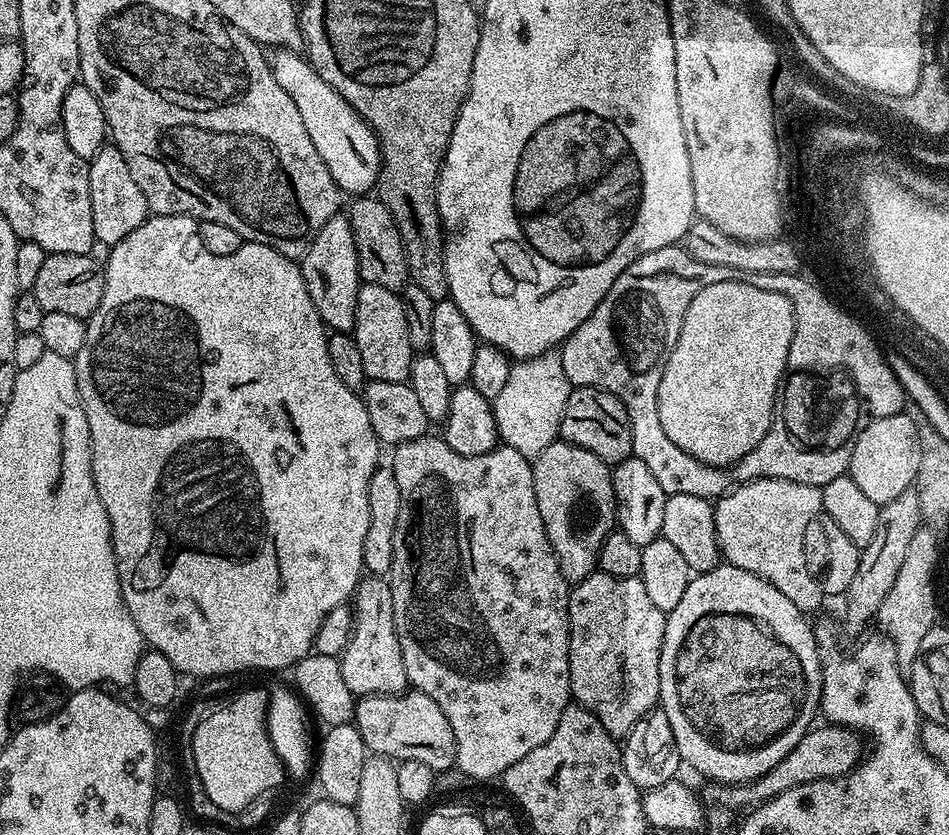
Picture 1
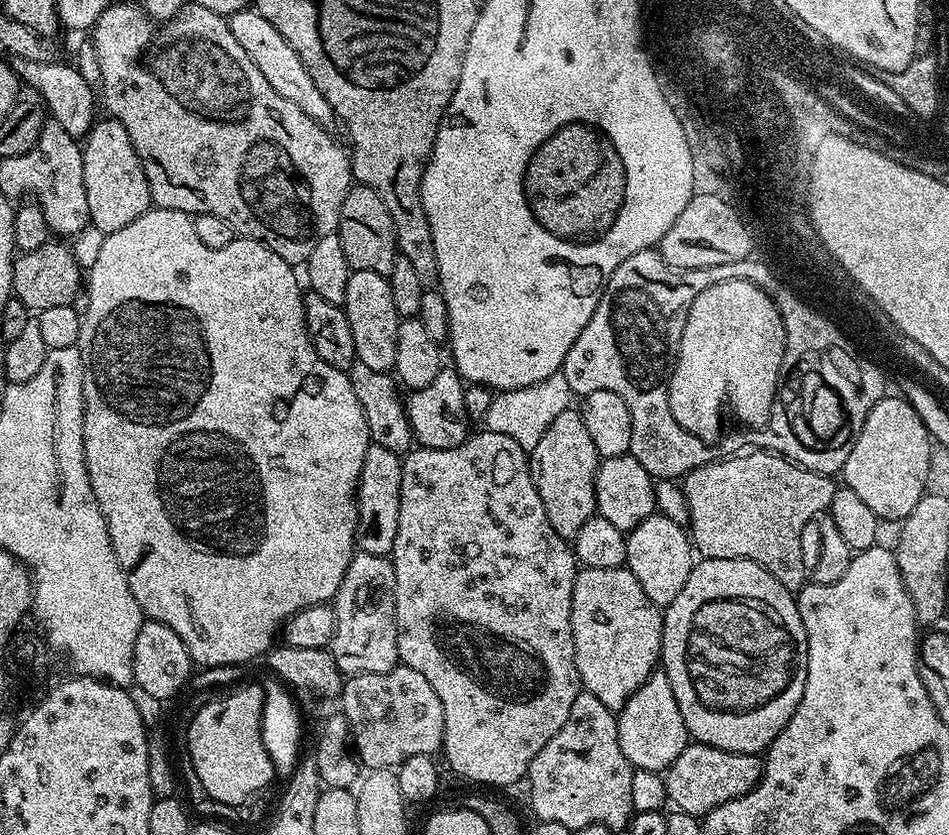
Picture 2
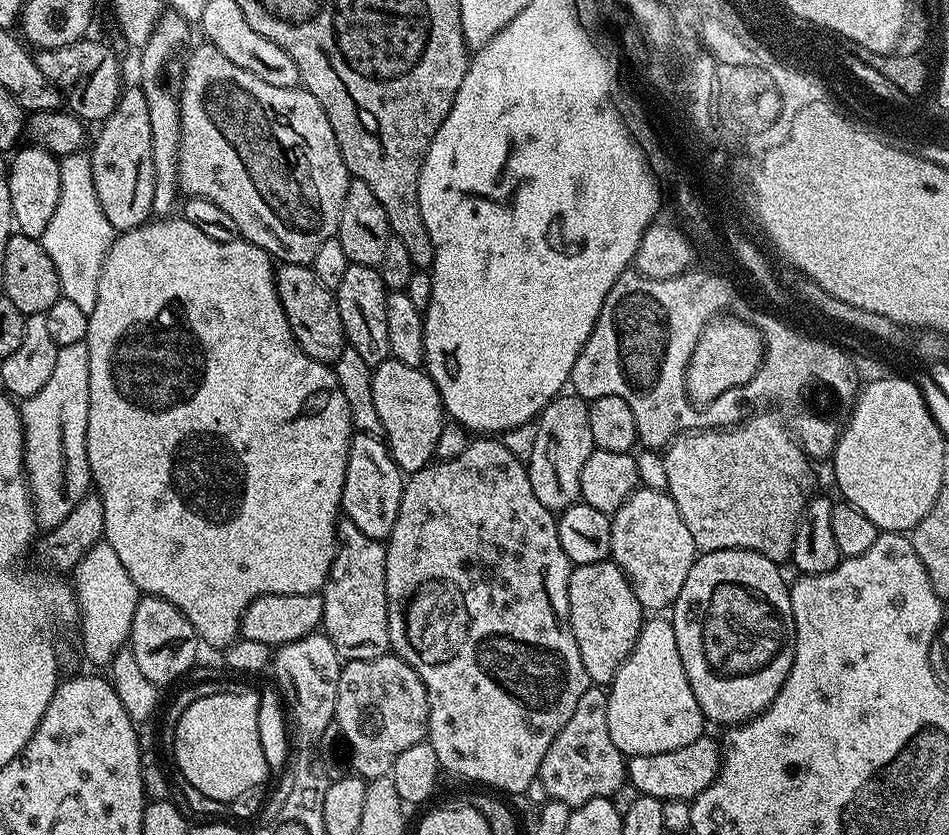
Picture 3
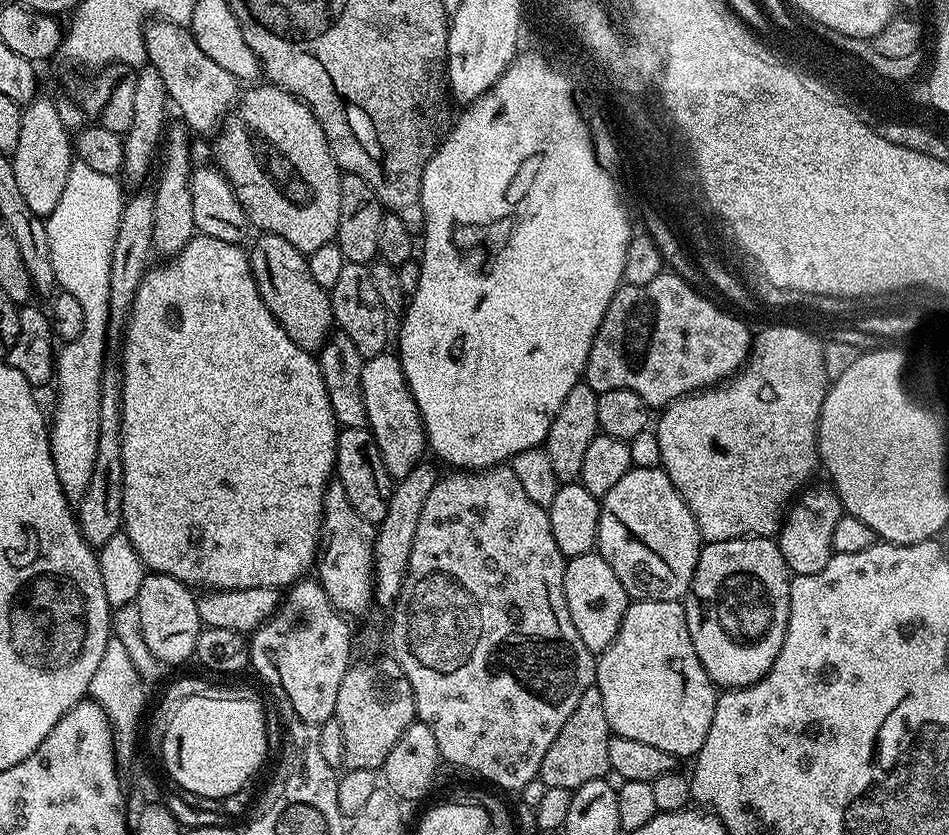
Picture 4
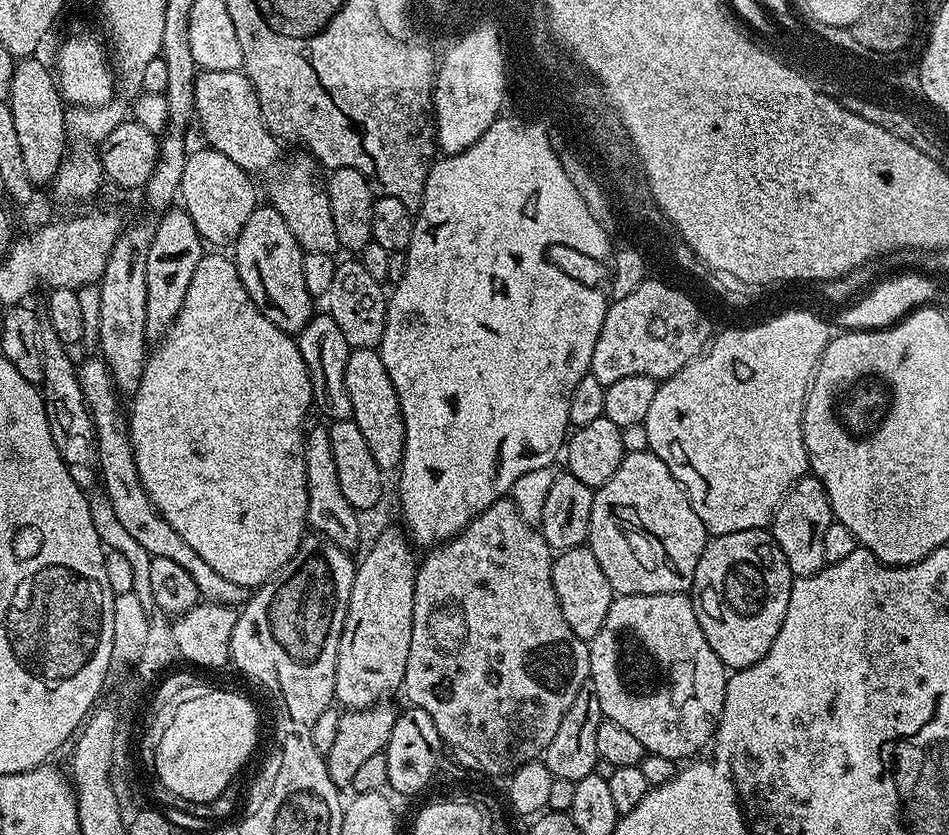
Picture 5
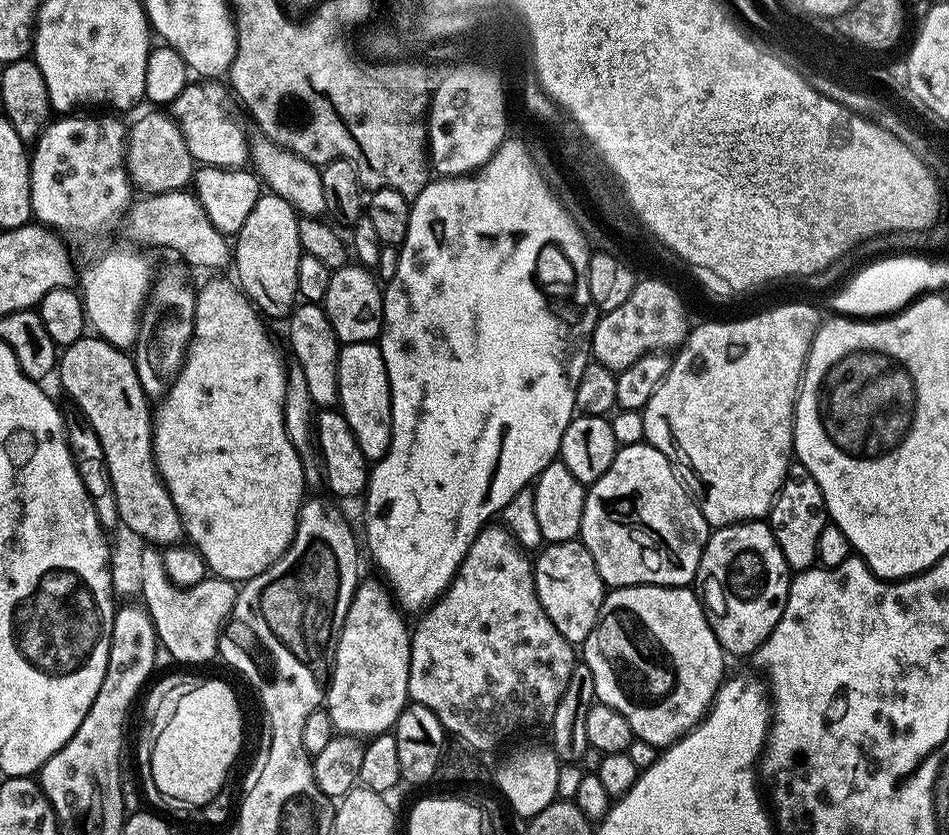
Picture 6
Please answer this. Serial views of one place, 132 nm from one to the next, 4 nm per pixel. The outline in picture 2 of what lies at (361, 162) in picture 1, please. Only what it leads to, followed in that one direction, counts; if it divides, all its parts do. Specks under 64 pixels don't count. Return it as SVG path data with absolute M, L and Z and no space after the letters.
M243 10L228 16L227 21L234 39L242 45L242 50L246 50L246 54L250 54L250 62L254 62L258 70L262 70L262 78L266 78L266 82L270 82L270 86L274 86L274 90L278 90L282 98L294 102L294 106L298 106L307 116L314 118L316 124L328 126L333 123L334 113L330 102L326 102L322 90L314 86L314 78L310 78L302 58L298 58L294 46L290 46L290 42L286 42L286 38L282 38L282 34L278 34L278 30L274 30L274 26L270 26L270 22L266 22L266 18L262 18L260 12Z

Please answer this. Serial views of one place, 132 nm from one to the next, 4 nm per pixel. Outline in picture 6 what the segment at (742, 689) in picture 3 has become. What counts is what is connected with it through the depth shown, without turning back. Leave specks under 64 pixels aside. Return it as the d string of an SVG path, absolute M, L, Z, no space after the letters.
M763 519L728 524L725 528L715 529L709 535L700 559L698 592L702 597L704 610L708 613L710 626L729 657L751 657L767 642L774 626L778 626L782 618L782 610L786 610L789 579L790 569L786 558L782 558L782 550L778 550L778 542L772 529Z

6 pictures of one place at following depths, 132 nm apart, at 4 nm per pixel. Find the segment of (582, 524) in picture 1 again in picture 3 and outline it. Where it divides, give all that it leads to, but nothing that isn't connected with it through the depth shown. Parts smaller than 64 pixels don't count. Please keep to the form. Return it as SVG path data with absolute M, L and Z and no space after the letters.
M561 394L551 400L540 411L535 421L536 437L534 438L534 450L526 462L530 486L534 486L534 495L542 506L546 506L554 514L559 514L570 505L580 500L580 471L586 466L586 458L596 448L594 438L590 434L590 414L588 413L589 401L585 397L575 394Z

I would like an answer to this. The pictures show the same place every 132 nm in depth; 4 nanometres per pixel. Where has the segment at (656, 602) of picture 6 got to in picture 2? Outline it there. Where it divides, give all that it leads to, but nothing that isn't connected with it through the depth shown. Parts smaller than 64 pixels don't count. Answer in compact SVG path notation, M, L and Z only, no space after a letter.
M662 670L653 672L634 694L619 709L616 725L618 726L618 746L622 746L622 754L632 764L633 769L663 773L682 754L684 747L690 743L690 737L686 730L686 722L682 722L682 710L678 710L678 702L674 702L674 690L670 690L670 678Z

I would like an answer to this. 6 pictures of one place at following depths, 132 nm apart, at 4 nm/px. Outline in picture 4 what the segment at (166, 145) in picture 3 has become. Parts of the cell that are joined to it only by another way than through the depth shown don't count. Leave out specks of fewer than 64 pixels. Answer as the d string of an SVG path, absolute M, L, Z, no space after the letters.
M176 122L176 125L169 127L166 132L166 142L168 140L168 157L164 160L164 165L160 168L160 177L156 180L156 188L151 191L154 198L154 234L152 235L152 247L157 253L161 252L161 257L171 258L176 253L182 251L186 242L190 242L192 237L197 235L196 223L194 222L194 201L190 195L190 182L194 171L192 164L192 152L188 149L188 136L190 132L183 123Z

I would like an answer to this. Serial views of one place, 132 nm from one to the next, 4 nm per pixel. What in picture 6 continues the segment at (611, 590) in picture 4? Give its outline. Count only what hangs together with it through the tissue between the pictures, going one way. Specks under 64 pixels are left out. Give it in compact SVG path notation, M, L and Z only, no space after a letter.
M579 539L545 543L535 553L532 573L538 602L542 610L546 610L546 618L554 622L554 630L558 630L558 634L562 634L562 638L572 645L583 645L598 622L606 595L606 585L598 574L598 566L594 566L594 558L590 558L590 550L586 550Z

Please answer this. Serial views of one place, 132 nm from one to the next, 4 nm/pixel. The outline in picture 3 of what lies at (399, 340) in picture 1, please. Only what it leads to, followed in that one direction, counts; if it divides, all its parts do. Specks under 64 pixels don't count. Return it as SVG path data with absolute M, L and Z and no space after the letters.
M349 264L342 282L334 289L338 302L338 314L342 314L342 326L344 327L344 339L347 347L358 350L358 355L370 366L381 364L390 356L390 334L386 334L386 298L388 289L384 287L379 271L370 266L361 264Z

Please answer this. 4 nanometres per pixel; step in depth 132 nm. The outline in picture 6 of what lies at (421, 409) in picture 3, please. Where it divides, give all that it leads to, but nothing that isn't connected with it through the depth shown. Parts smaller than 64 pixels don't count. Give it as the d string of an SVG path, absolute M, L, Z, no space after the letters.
M379 343L345 344L341 347L338 358L338 394L339 411L343 412L358 442L358 450L362 450L369 462L382 459L392 437L392 395Z

